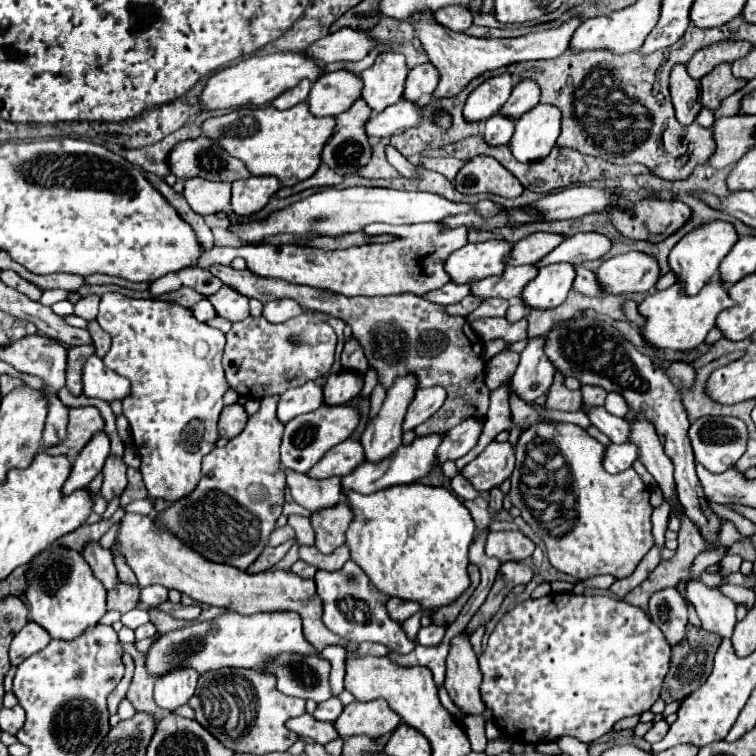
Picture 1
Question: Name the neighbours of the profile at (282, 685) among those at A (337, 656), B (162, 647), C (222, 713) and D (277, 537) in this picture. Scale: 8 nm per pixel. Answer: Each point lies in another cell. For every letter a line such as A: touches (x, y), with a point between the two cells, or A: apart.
A: touches (330, 672)
B: touches (289, 652)
C: touches (280, 691)
D: apart

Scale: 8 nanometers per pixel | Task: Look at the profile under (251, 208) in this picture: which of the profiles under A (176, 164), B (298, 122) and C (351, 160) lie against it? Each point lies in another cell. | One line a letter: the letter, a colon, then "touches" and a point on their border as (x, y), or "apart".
A: touches (240, 179)
B: touches (268, 175)
C: apart

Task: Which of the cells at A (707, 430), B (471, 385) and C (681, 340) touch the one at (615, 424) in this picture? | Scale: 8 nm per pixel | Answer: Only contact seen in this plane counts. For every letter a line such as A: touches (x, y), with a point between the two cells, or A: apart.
A: apart
B: apart
C: apart

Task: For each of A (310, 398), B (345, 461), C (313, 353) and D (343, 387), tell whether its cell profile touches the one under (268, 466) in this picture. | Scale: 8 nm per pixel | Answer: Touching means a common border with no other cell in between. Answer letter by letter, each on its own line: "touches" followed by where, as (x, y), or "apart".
A: touches (276, 412)
B: apart
C: touches (269, 395)
D: apart

